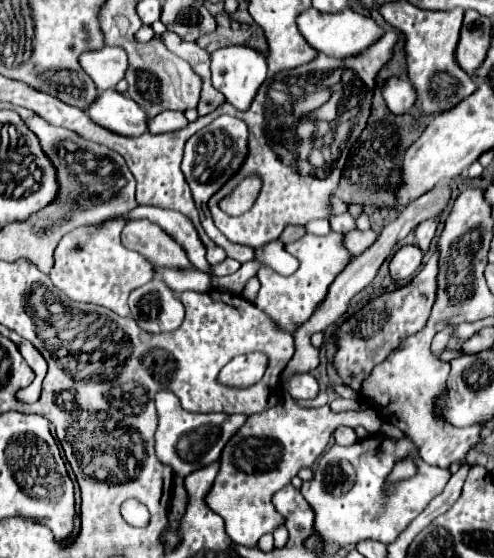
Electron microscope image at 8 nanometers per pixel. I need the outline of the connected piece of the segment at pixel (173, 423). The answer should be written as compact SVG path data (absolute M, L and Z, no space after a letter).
M170 389L156 393L158 409L158 429L156 429L156 457L162 465L168 465L178 477L188 477L190 473L204 469L220 457L222 445L244 425L244 415L224 415L224 413L188 413L182 409L178 397Z

